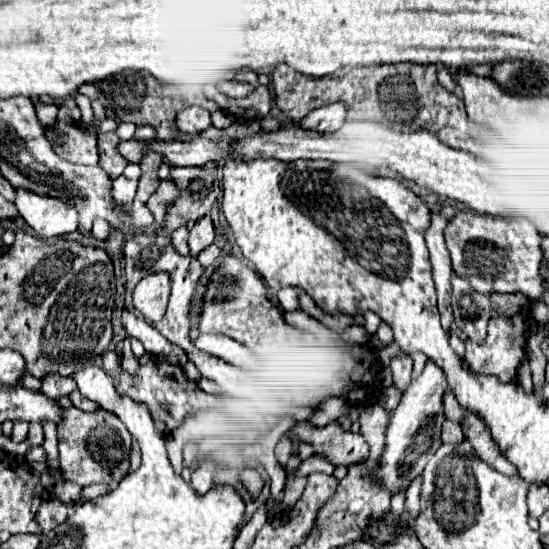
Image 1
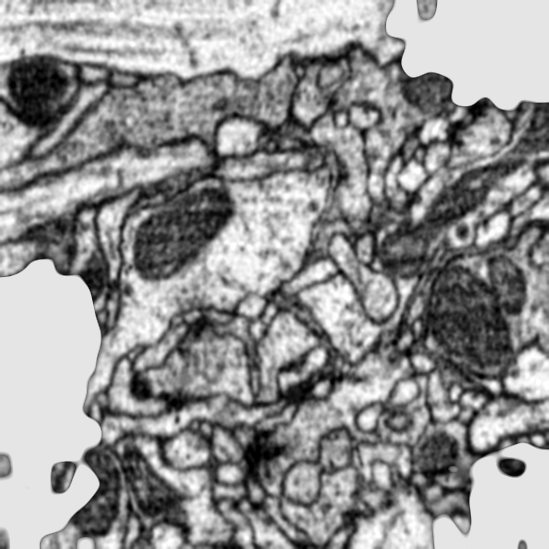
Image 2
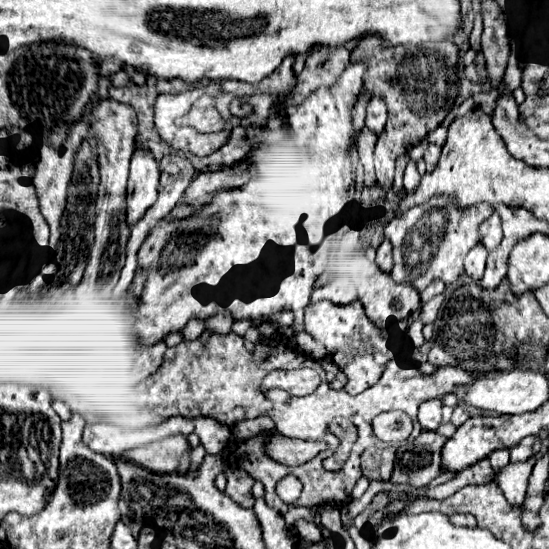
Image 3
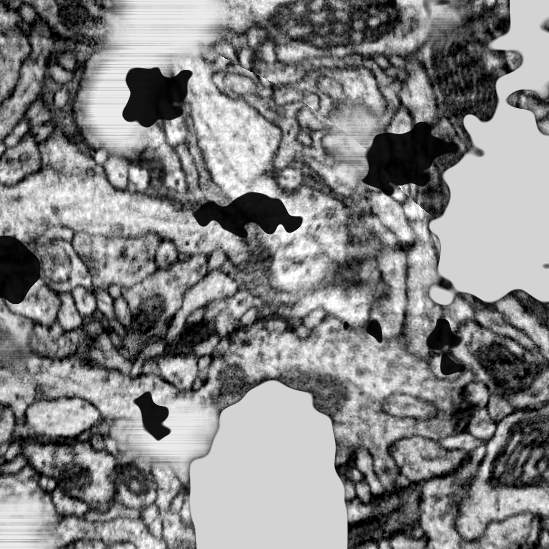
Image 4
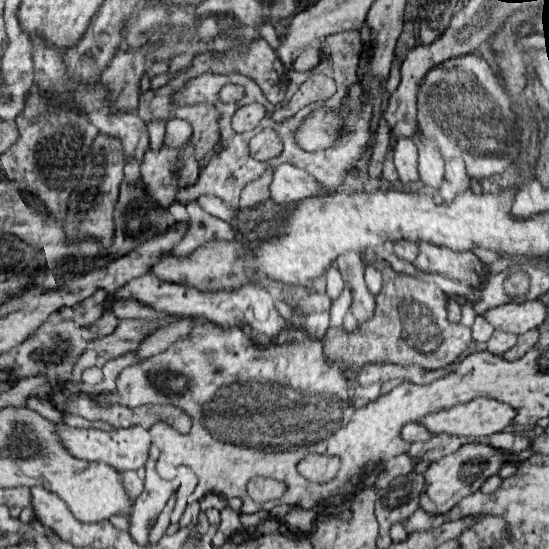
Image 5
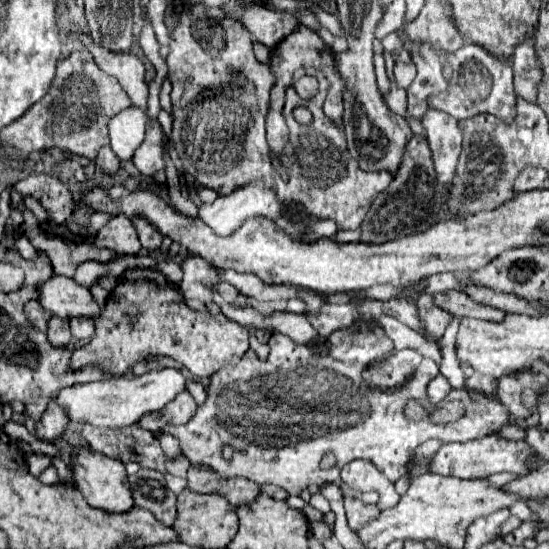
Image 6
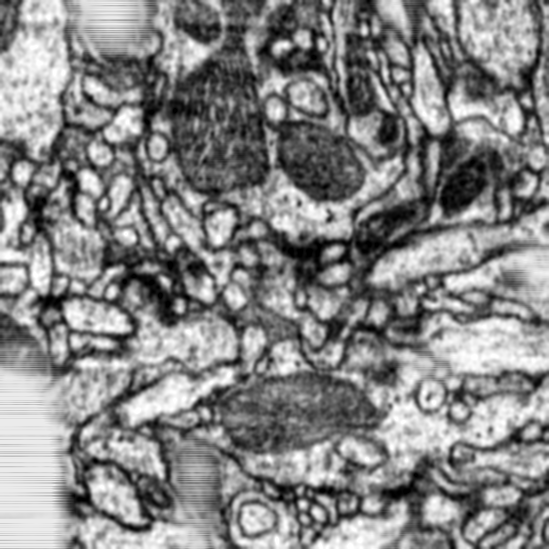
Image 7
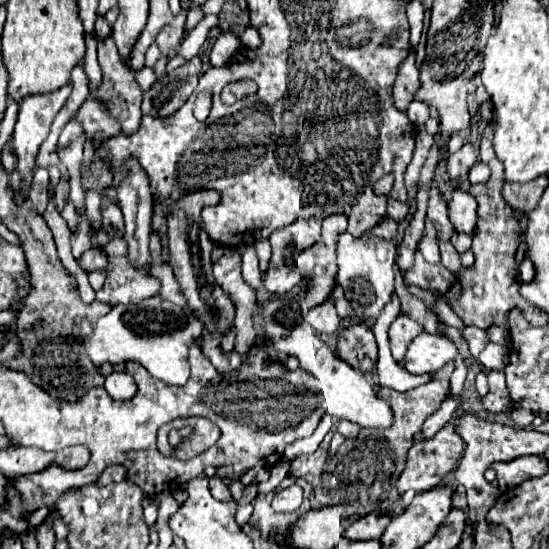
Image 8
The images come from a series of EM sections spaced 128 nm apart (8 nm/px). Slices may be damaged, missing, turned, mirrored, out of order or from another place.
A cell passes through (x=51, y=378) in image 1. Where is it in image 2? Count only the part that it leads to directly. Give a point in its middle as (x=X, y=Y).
(x=474, y=400)

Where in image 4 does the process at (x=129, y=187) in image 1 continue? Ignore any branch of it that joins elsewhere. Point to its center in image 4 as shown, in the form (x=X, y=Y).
(x=140, y=176)

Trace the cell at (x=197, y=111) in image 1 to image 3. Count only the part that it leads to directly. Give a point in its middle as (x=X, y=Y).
(x=375, y=114)

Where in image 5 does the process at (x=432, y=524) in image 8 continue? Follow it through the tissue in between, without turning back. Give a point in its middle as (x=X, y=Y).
(x=462, y=473)

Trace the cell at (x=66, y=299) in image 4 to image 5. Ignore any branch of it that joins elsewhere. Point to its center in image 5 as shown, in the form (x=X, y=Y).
(x=500, y=342)

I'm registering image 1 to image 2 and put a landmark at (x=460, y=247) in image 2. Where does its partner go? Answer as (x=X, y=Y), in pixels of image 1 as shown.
(x=87, y=253)

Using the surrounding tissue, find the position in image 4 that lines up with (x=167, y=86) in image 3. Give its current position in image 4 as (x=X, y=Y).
(x=373, y=80)

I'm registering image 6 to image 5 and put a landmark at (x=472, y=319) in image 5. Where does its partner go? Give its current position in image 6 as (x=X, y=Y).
(x=88, y=293)

